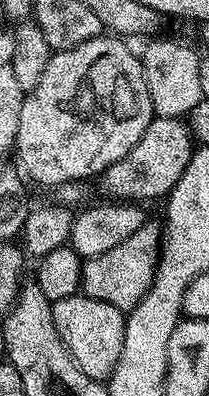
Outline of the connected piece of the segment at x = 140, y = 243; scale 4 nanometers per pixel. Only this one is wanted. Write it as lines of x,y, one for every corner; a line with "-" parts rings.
146,220
142,228
138,228
138,232
134,232
134,236
127,238
123,244
110,248
110,252
102,252
102,256
87,259
81,268
79,289
94,300
114,304
114,308
119,310
133,310
142,300
142,296
146,296
156,275
161,233
162,226
159,221

